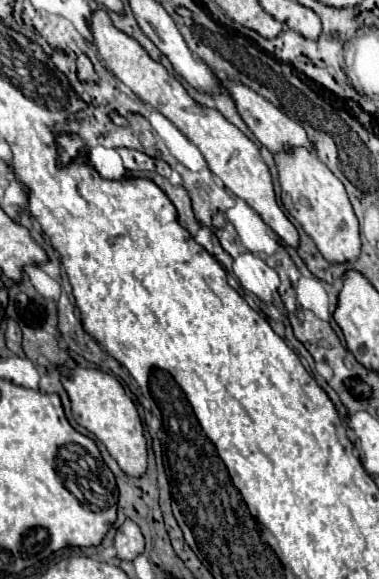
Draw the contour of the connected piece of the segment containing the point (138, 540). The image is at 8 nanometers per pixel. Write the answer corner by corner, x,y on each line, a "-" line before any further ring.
125,521
115,537
115,549
117,557
125,561
133,561
137,555
145,551
145,537
141,535
141,529
133,521

